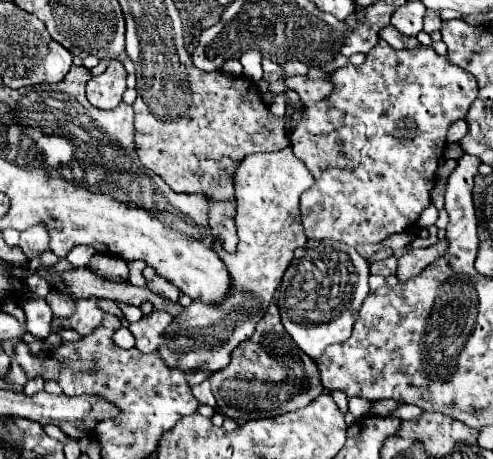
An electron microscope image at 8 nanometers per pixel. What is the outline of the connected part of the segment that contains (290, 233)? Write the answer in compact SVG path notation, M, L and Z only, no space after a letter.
M291 145L275 153L249 155L239 165L239 171L235 173L237 255L227 255L221 249L221 243L213 241L213 249L221 255L233 279L233 297L209 309L199 309L205 303L195 299L183 315L173 319L171 327L167 327L167 343L159 347L159 355L169 367L199 369L199 375L191 379L191 387L207 379L213 371L223 369L229 363L233 347L253 335L255 323L271 303L273 293L291 263L293 251L307 243L307 235L301 225L299 197L313 183L313 175L307 171L305 163L293 155Z

